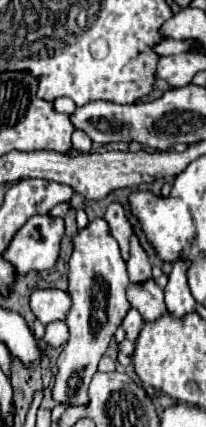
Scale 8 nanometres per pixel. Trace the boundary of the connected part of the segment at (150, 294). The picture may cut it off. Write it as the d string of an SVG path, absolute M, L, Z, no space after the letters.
M147 280L143 284L129 284L127 300L131 308L135 308L145 322L161 318L167 308L163 302L163 290L155 284L155 280Z

